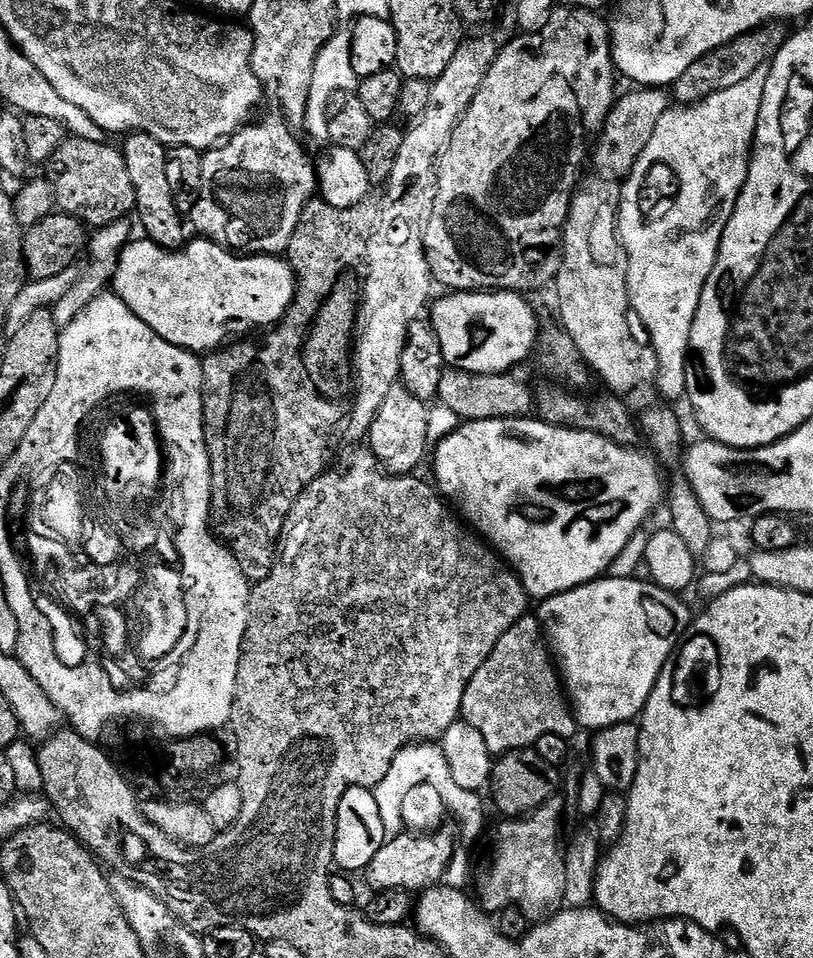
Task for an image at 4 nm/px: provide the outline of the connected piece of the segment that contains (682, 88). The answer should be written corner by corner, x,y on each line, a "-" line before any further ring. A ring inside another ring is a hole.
780,22
765,24
763,28
742,34
730,42
715,48
710,54
698,58
682,78
674,85
674,100
677,105
697,104
699,100
710,98
710,94
718,94
718,90
730,90
730,86
738,86
745,78
750,78
758,66
768,64
778,54
778,50
788,41
789,33
784,32
785,25

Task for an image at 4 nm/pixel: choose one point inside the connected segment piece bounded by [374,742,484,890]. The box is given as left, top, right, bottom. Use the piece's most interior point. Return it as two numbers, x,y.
420,763

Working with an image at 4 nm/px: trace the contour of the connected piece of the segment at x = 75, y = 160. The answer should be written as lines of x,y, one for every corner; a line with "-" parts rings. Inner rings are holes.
65,138
46,165
46,178
54,190
56,208
65,216
78,217
93,229
128,220
136,212
134,186
130,170
126,170
126,158
119,147
111,148
110,144

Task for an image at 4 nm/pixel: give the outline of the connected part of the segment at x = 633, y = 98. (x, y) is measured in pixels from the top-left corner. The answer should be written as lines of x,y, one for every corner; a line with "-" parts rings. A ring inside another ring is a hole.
637,87
636,92
628,92
619,97
612,105
610,114
606,118
604,128
598,133
594,144
595,171
605,180
623,181
634,170
634,162
642,158
642,150
650,143
654,135
654,126
662,114
666,114
670,107
670,96
664,88

